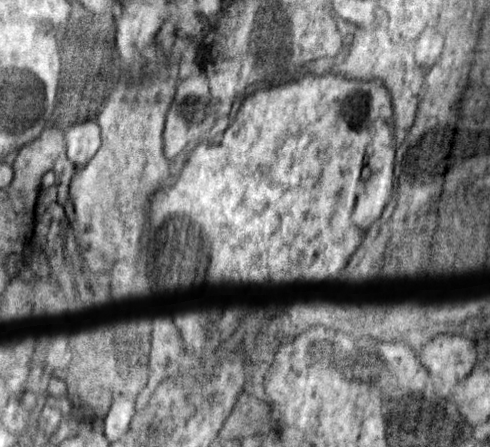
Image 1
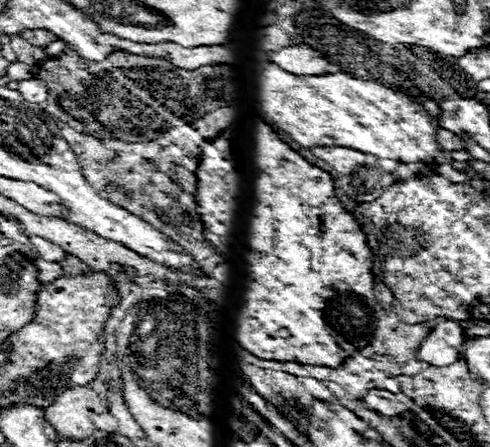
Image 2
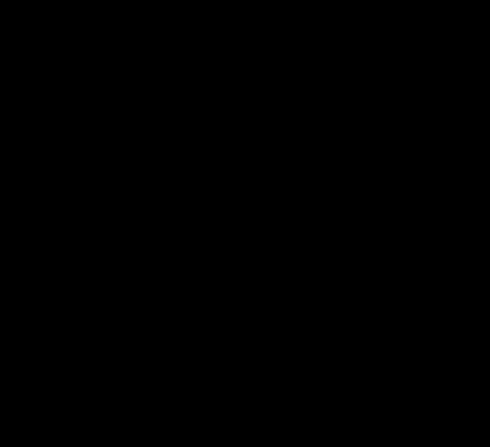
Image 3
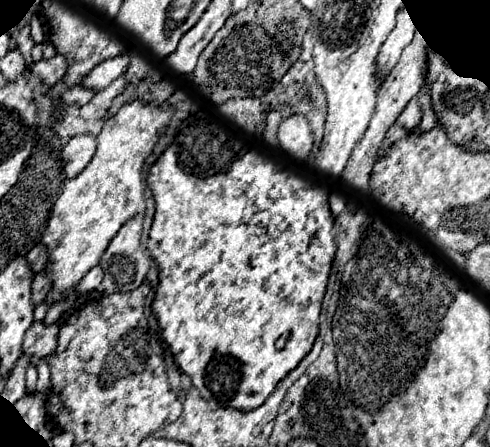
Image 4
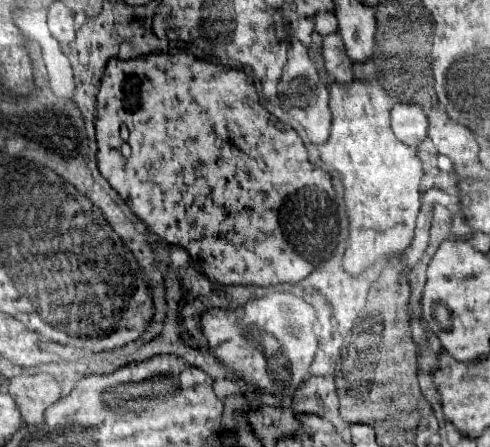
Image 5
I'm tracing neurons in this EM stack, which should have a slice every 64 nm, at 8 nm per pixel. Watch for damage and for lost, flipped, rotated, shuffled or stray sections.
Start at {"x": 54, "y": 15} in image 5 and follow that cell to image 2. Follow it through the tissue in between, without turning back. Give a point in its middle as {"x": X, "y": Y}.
{"x": 392, "y": 403}

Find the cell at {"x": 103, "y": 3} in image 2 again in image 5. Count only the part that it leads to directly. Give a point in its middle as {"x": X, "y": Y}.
{"x": 458, "y": 304}

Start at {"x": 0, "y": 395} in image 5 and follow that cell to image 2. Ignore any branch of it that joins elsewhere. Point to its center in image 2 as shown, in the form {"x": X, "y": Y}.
{"x": 35, "y": 439}

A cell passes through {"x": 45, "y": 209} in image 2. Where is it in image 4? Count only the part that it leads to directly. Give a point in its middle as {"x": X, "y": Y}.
{"x": 404, "y": 29}

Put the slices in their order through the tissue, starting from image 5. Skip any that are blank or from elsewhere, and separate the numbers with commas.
5, 1, 4, 2

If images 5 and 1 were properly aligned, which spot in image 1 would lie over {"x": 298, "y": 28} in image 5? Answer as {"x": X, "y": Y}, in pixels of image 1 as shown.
{"x": 194, "y": 48}

